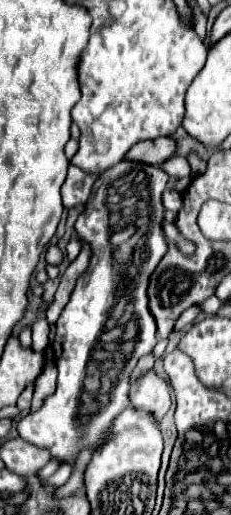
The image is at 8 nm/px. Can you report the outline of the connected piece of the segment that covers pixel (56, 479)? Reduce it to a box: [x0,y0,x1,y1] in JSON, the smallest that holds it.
[43,463,73,487]

